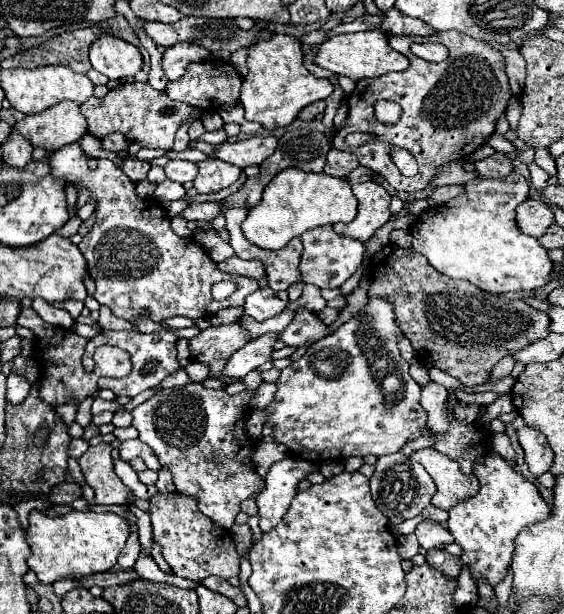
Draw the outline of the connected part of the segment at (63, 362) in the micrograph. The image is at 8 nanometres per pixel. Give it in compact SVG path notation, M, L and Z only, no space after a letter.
M32 307L22 309L22 313L18 315L18 325L32 329L34 335L36 335L34 357L36 357L36 363L40 365L40 369L42 369L42 377L40 377L40 399L42 401L46 401L50 405L64 405L72 397L78 399L78 401L82 401L88 395L96 397L98 377L94 373L88 373L82 367L82 355L84 355L84 347L86 347L88 339L72 333L70 329L44 323Z

